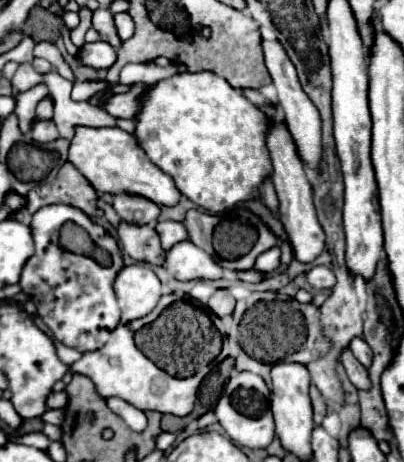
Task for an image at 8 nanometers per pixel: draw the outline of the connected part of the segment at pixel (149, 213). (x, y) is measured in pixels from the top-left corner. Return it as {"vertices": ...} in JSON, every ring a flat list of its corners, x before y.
{"vertices":[[130,193,114,195,112,207,120,215,120,219,124,219,128,223,136,223,136,225,152,223,160,215,160,205,156,205,154,201,148,201,146,197,130,195]]}

